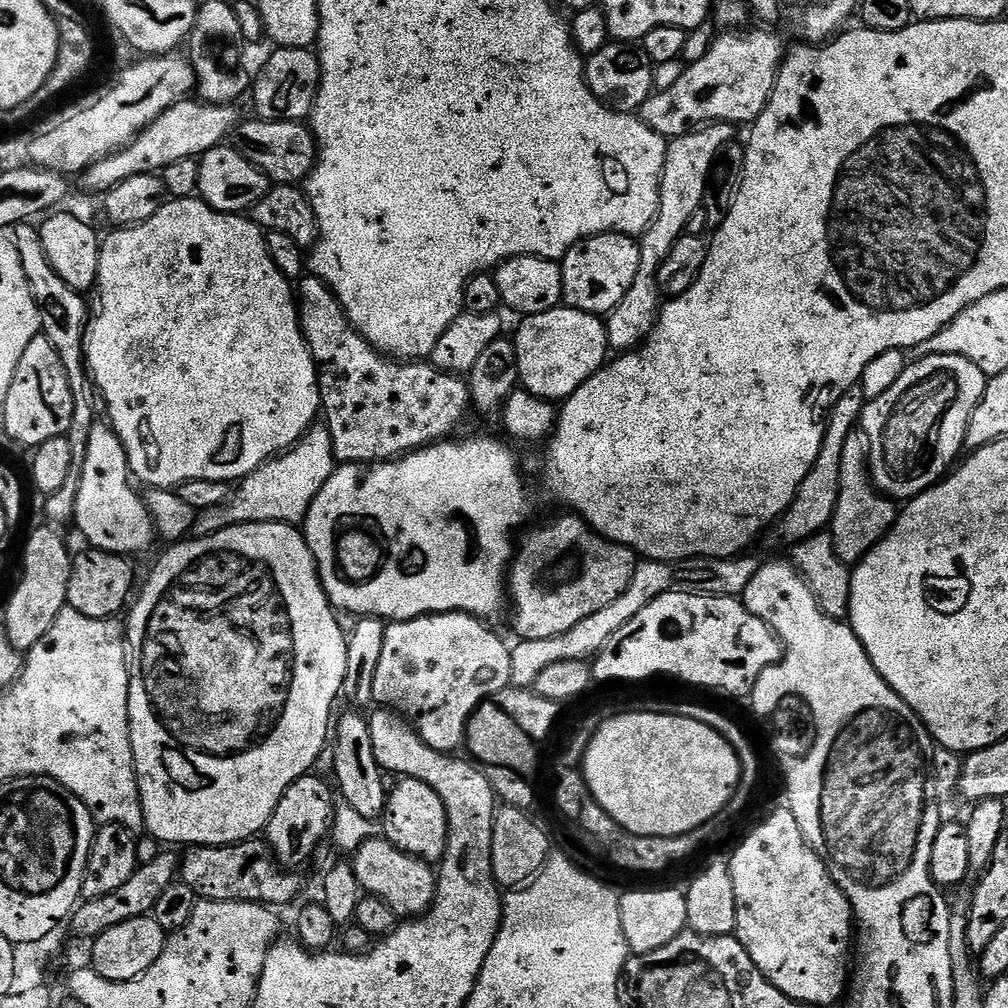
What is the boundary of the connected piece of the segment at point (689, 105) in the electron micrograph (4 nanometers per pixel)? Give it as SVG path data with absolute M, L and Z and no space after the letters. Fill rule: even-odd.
M732 30L727 34L720 34L724 36L718 37L665 92L653 91L648 100L638 109L640 121L650 126L650 130L654 130L667 141L697 132L709 124L731 124L733 126L745 124L748 126L755 122L762 114L764 107L768 105L776 79L780 76L780 65L784 63L786 44L775 36L775 31L748 31Z

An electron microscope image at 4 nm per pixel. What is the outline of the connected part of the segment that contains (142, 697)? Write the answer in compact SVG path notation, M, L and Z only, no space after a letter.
M234 524L230 528L224 528L212 536L196 536L195 538L185 538L180 543L173 543L165 547L165 552L156 560L156 565L152 568L152 573L148 576L148 581L144 584L144 589L135 597L126 619L126 647L131 653L130 675L128 678L128 725L130 726L130 742L132 743L132 757L136 767L136 781L140 787L140 801L144 811L144 828L156 840L165 840L165 845L188 844L184 846L223 846L225 844L241 844L244 840L259 837L267 829L268 819L274 814L282 794L286 794L288 787L303 776L309 775L316 764L316 759L324 752L324 743L329 743L330 729L334 724L332 707L336 704L336 699L341 699L344 691L344 679L346 678L346 646L348 637L341 630L336 621L336 612L332 603L328 601L328 595L324 593L324 587L320 585L320 574L316 567L316 559L312 557L310 546L304 540L303 531L299 527L290 524Z

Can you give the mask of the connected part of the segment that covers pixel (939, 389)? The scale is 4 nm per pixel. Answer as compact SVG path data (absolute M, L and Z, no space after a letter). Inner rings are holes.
M961 356L913 359L905 367L902 378L898 378L886 394L871 397L865 403L860 416L859 427L864 428L864 436L868 439L868 464L872 467L870 479L873 485L889 498L911 498L940 483L945 473L957 463L956 455L965 451L966 426L970 426L970 414L974 414L978 402L982 402L987 385L988 377L984 372Z

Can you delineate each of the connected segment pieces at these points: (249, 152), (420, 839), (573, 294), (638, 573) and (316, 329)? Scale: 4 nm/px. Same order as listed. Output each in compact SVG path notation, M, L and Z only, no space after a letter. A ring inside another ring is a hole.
M251 119L236 125L236 151L241 152L254 166L258 166L258 170L262 170L262 174L266 174L273 185L303 185L316 165L316 137L311 127L299 120Z
M400 778L395 782L397 784L391 785L388 804L384 807L382 817L383 835L395 848L406 854L429 862L443 861L444 851L448 845L448 819L446 818L446 806L442 806L442 798L438 798L438 794L434 794L434 790L430 790L430 786L426 786L426 782L418 782L407 778Z
M604 232L600 236L579 240L564 255L560 264L564 287L563 303L567 307L593 314L613 312L618 302L622 302L626 290L630 290L638 274L639 261L639 243L631 236L623 236L621 232Z
M741 554L735 558L694 556L690 560L673 560L671 562L641 559L630 578L630 586L626 586L626 590L622 590L622 594L618 594L618 598L614 598L614 602L610 602L610 606L602 606L602 610L598 610L598 614L590 614L590 618L582 618L582 622L578 622L578 626L566 630L566 634L558 634L554 638L542 638L541 640L520 640L517 643L518 646L515 645L510 654L512 684L517 688L532 688L538 676L547 667L554 666L555 663L562 663L563 660L591 661L603 650L606 642L610 642L610 638L614 638L614 634L618 634L618 630L622 630L622 626L626 626L626 622L630 622L630 618L634 618L634 614L646 610L646 606L650 606L650 602L654 602L654 598L667 592L698 594L699 596L743 597L746 586L750 582L750 578L754 578L758 567L758 560L748 555L752 554Z
M308 274L298 284L298 311L300 329L312 351L316 376L320 380L322 416L334 442L334 454L340 464L375 466L385 460L394 460L418 448L447 440L464 420L472 404L469 385L459 375L439 372L428 362L401 362L377 352L368 339L361 336L344 317L338 298L317 276Z

